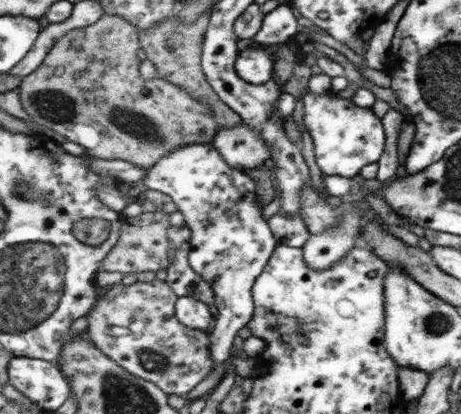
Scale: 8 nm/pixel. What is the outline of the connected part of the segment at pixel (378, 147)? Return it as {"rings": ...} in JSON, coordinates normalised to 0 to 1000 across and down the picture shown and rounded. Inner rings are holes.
{"rings":[[[668,220],[655,244],[659,254],[659,307],[675,329],[685,370],[685,396],[694,403],[701,425],[738,423],[738,428],[768,430],[803,394],[818,394],[833,372],[837,357],[837,321],[824,283],[818,283],[807,263],[781,258],[766,249],[764,237],[740,234],[729,220],[707,220],[701,227],[681,227]]]}

